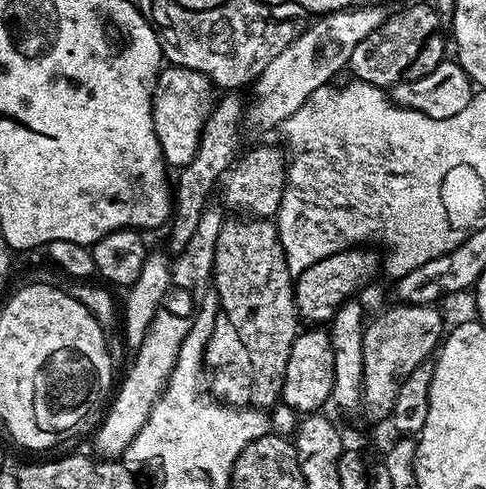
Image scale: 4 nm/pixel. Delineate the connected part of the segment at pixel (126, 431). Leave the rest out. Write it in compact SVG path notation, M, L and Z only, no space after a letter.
M163 307L155 315L155 319L151 323L151 327L147 331L147 335L143 339L141 345L136 346L133 357L133 366L125 373L125 378L120 378L119 388L116 390L117 398L113 401L113 406L109 409L109 414L101 421L101 426L97 429L97 449L96 452L105 459L117 459L124 454L125 448L131 443L131 439L135 439L135 435L139 435L139 431L143 427L143 423L147 423L147 415L151 415L151 407L161 397L165 384L169 381L171 371L177 362L179 355L179 347L183 347L183 339L187 339L187 331L191 324L190 318L180 317L177 313L172 313L169 307Z

